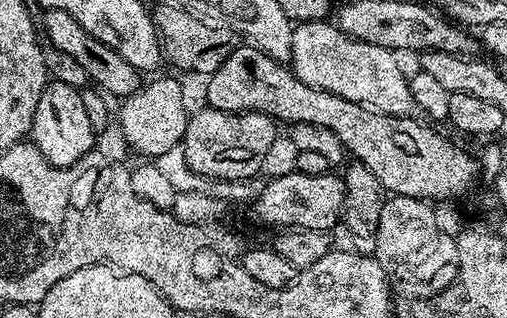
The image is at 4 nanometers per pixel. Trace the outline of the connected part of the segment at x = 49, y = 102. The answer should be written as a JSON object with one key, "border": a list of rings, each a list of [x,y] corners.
{"border":[[[54,81],[48,82],[47,87],[41,93],[41,101],[37,101],[37,113],[33,113],[33,125],[29,139],[45,157],[45,161],[49,161],[55,167],[71,167],[77,161],[81,161],[81,157],[92,154],[94,147],[91,146],[97,139],[97,133],[93,125],[89,125],[89,113],[85,113],[80,88]]]}

